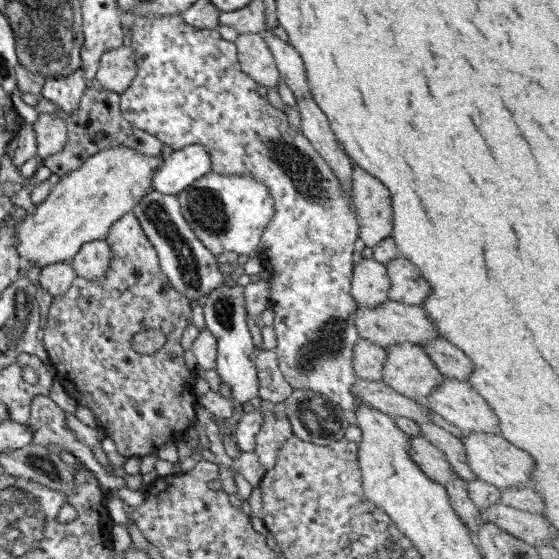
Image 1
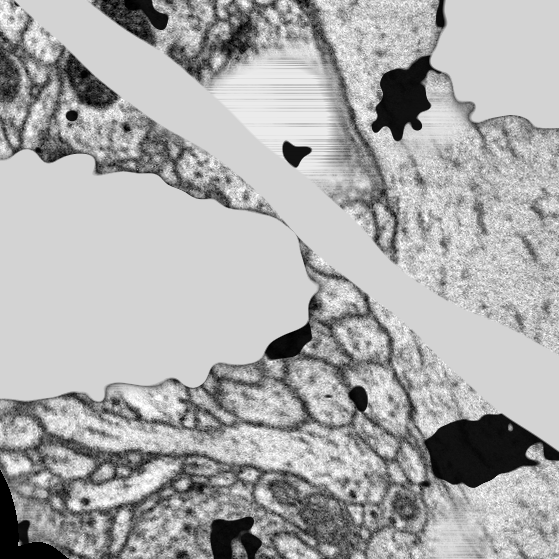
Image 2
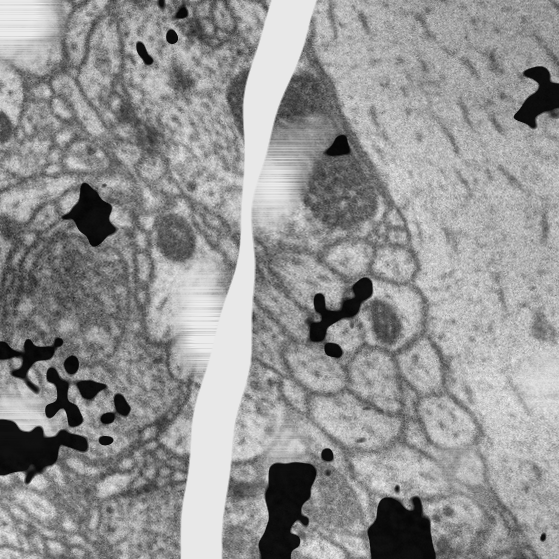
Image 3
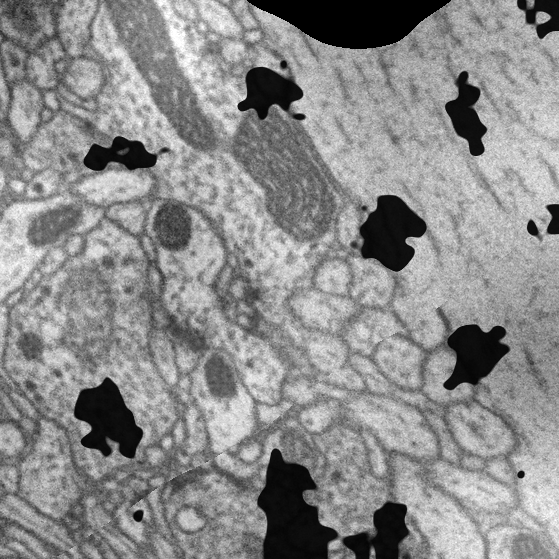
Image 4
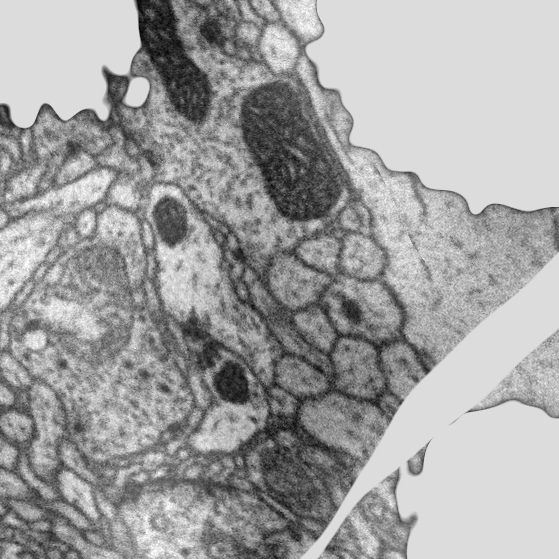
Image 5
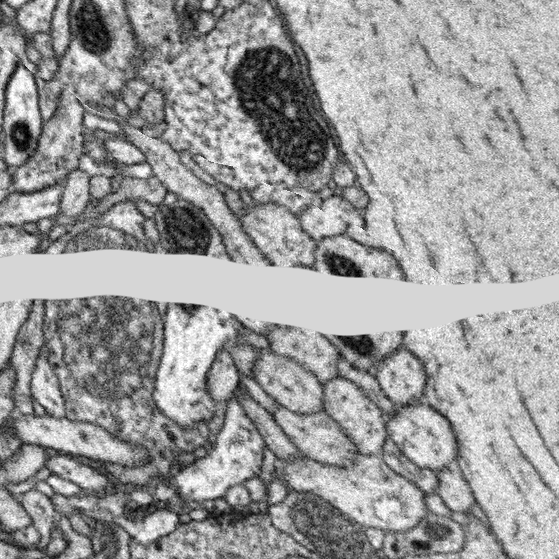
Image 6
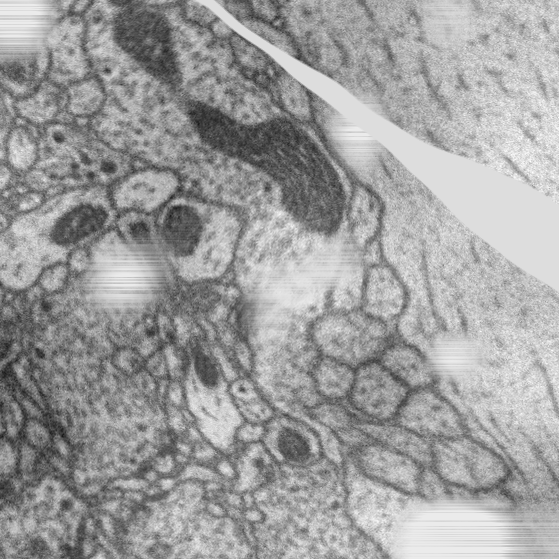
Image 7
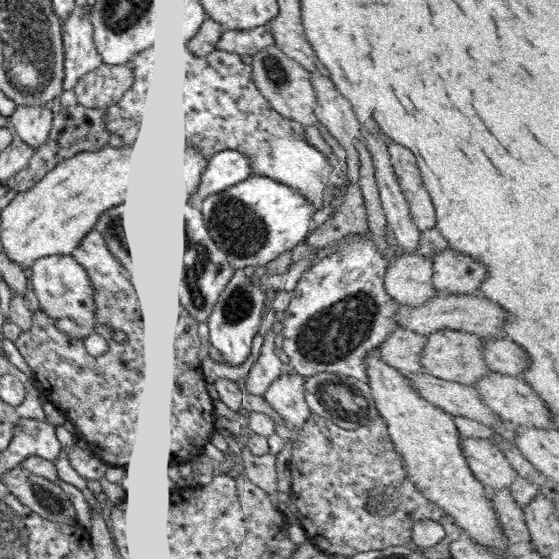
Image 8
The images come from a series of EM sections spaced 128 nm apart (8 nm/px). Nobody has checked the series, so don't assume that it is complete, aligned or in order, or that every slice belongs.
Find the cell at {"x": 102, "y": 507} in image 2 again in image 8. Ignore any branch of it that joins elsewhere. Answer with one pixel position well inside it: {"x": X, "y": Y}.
{"x": 235, "y": 318}

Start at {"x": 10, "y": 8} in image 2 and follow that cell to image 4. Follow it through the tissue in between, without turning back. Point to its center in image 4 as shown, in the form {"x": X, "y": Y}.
{"x": 42, "y": 64}

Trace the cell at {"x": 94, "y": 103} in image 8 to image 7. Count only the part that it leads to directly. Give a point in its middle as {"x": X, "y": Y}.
{"x": 83, "y": 98}

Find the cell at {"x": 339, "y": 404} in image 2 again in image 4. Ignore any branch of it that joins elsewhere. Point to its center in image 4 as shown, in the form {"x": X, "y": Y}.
{"x": 401, "y": 360}

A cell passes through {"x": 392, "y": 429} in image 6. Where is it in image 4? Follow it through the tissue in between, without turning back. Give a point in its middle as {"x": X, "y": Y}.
{"x": 477, "y": 431}

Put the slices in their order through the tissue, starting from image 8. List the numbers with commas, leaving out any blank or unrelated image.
8, 1, 7, 4, 5, 3, 6, 2

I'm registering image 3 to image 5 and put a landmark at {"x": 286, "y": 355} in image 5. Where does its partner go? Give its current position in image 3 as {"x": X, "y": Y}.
{"x": 320, "y": 363}

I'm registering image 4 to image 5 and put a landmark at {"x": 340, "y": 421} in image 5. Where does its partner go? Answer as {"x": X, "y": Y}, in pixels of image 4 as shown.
{"x": 361, "y": 410}

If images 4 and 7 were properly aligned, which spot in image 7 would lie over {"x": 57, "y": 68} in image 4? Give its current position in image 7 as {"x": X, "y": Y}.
{"x": 44, "y": 91}

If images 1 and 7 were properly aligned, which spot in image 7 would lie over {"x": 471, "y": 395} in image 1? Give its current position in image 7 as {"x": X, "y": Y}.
{"x": 457, "y": 411}

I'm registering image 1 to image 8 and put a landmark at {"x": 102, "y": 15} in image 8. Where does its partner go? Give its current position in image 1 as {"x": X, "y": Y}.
{"x": 121, "y": 1}

